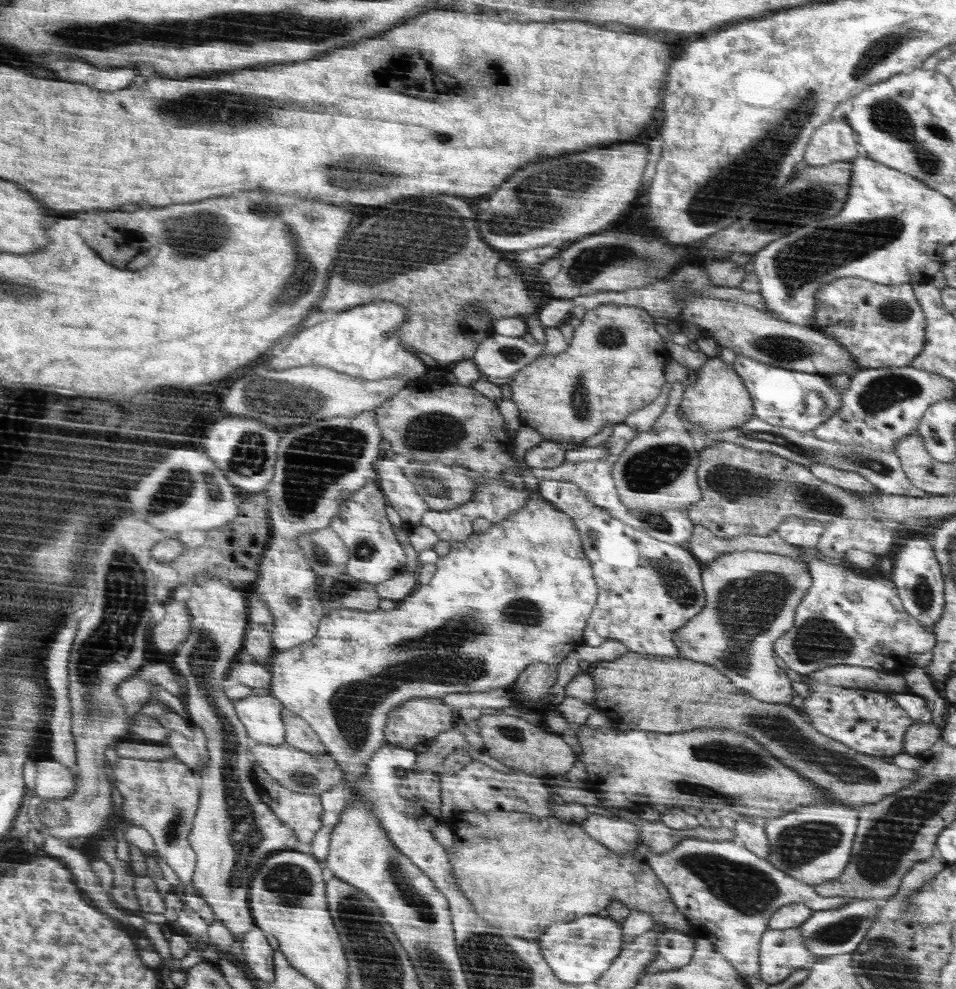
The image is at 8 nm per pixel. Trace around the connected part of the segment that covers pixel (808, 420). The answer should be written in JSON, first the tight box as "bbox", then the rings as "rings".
{"bbox":[732,355,844,432],"rings":[[[736,355],[732,365],[741,375],[749,394],[753,395],[756,417],[772,426],[790,428],[798,432],[813,432],[842,408],[844,393],[835,390],[823,374],[770,366],[748,355]]]}

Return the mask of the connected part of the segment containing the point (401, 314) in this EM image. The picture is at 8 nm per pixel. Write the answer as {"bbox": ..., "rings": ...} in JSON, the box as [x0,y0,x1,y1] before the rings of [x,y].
{"bbox":[268,301,426,382],"rings":[[[390,301],[362,303],[360,306],[344,309],[344,312],[338,312],[335,318],[300,332],[286,346],[286,350],[282,350],[268,362],[268,367],[284,370],[306,365],[322,365],[366,380],[408,376],[416,382],[416,376],[422,376],[426,372],[426,366],[418,356],[404,348],[400,337],[396,335],[398,326],[402,326],[406,320],[406,307]]]}

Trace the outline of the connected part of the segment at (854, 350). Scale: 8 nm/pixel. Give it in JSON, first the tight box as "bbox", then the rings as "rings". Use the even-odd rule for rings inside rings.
{"bbox":[808,277,926,368],"rings":[[[858,277],[830,282],[816,294],[816,314],[808,326],[842,343],[859,368],[905,367],[925,350],[926,314],[911,283],[883,285]]]}

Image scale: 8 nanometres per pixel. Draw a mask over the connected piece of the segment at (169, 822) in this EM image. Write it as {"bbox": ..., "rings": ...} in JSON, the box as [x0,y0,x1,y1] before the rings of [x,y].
{"bbox":[111,757,202,887],"rings":[[[121,757],[111,768],[116,787],[124,798],[119,818],[150,832],[158,854],[178,875],[181,887],[192,885],[198,854],[190,840],[190,833],[200,810],[202,776],[178,758],[159,761]]]}

